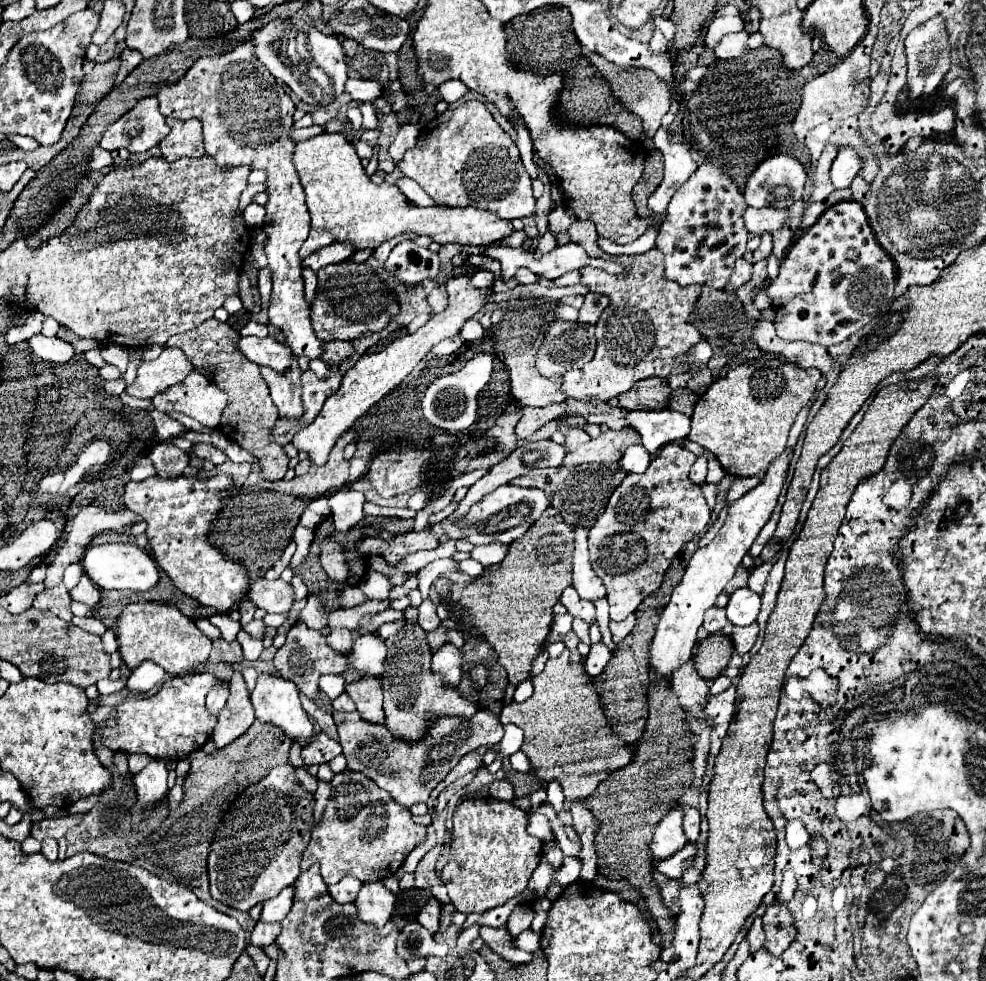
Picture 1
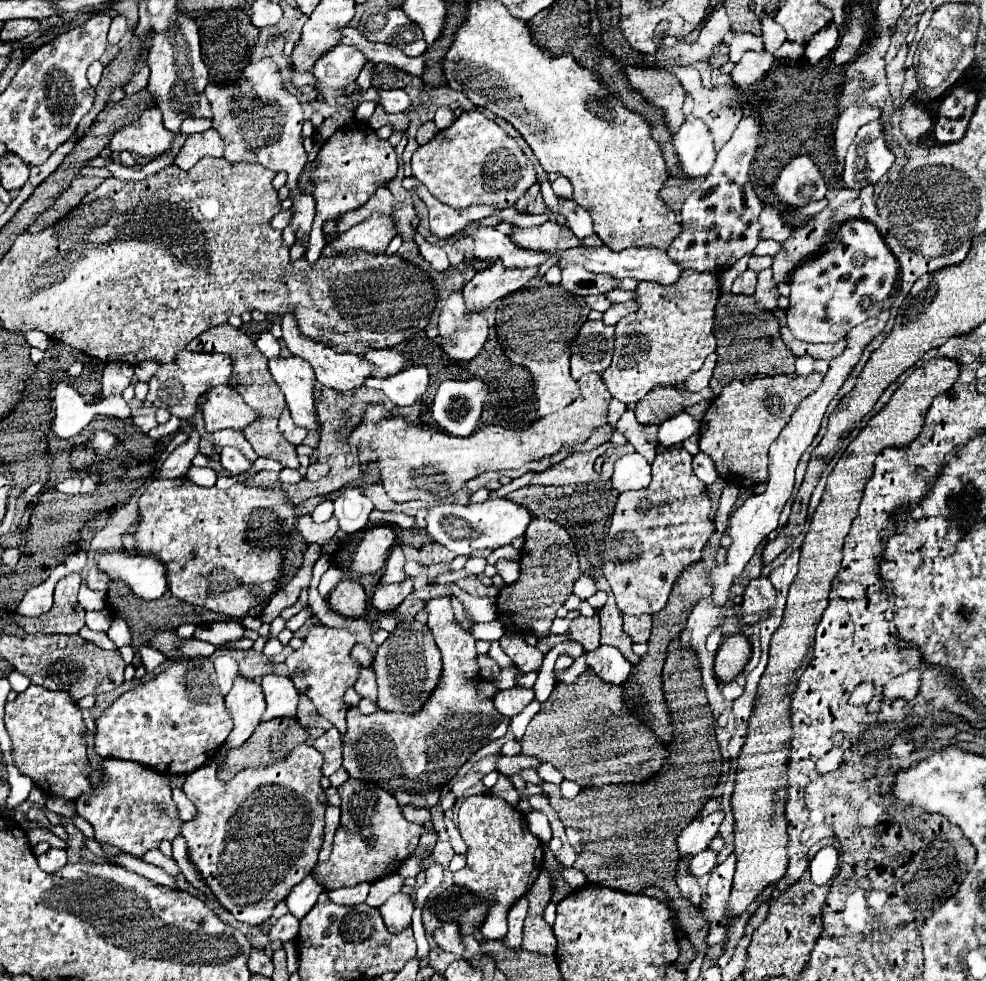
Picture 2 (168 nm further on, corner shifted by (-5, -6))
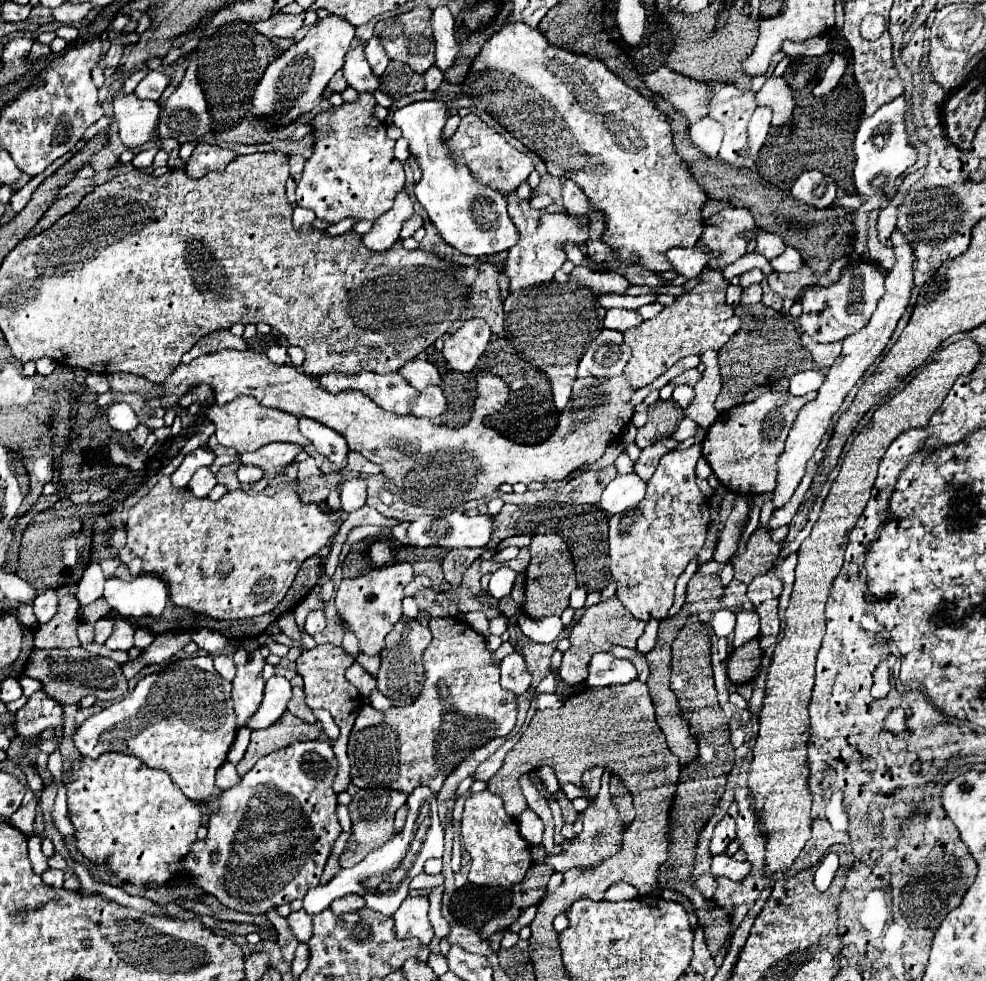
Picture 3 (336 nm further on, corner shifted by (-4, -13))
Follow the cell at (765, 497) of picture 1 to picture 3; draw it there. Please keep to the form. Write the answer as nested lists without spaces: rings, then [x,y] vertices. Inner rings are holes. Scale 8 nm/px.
[[[898,229],[892,233],[892,247],[894,247],[894,253],[896,253],[896,265],[886,275],[886,293],[878,301],[878,307],[876,307],[872,319],[868,321],[868,325],[864,329],[860,329],[858,333],[848,335],[844,339],[844,349],[840,353],[840,357],[834,361],[834,365],[828,369],[828,375],[826,375],[822,387],[818,389],[818,397],[814,401],[806,403],[800,409],[800,413],[798,413],[798,417],[796,417],[796,421],[794,421],[790,433],[788,433],[784,451],[780,453],[780,459],[776,463],[778,477],[776,477],[776,489],[772,491],[774,511],[778,511],[780,507],[784,507],[790,501],[790,497],[796,491],[800,479],[804,477],[804,467],[806,467],[808,459],[812,457],[812,453],[816,451],[822,435],[826,433],[830,417],[838,411],[838,407],[842,405],[844,397],[858,383],[858,379],[864,375],[864,371],[882,353],[882,349],[886,347],[886,343],[892,337],[892,331],[896,329],[898,319],[906,311],[908,297],[910,297],[910,291],[912,291],[912,283],[914,283],[914,277],[912,277],[912,261],[914,261],[914,257],[912,257],[912,249],[910,249],[908,241],[904,239],[904,235]]]

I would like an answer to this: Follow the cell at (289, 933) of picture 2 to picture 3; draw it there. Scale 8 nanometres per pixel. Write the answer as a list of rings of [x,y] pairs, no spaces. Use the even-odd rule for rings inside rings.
[[[302,909],[296,911],[296,913],[290,913],[290,915],[286,917],[286,921],[288,921],[290,933],[292,933],[298,941],[306,943],[306,941],[312,937],[312,917],[306,915]]]

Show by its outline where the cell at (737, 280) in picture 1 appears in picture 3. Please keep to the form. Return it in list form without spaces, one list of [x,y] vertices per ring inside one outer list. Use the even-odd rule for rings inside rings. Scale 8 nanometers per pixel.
[[[752,285],[752,287],[746,287],[742,289],[742,303],[744,305],[754,305],[754,303],[760,303],[760,297],[762,297],[762,289],[760,285]]]

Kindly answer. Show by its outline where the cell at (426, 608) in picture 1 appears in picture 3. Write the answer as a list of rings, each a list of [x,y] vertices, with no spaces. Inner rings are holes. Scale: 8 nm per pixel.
[[[432,617],[428,627],[432,631],[432,643],[424,653],[426,681],[416,703],[392,707],[386,713],[364,705],[356,717],[348,741],[348,757],[352,763],[352,785],[360,789],[384,787],[410,795],[410,791],[424,785],[438,793],[460,761],[486,745],[492,737],[506,737],[516,725],[516,697],[500,687],[500,669],[492,663],[492,653],[484,645],[484,635],[456,617]]]

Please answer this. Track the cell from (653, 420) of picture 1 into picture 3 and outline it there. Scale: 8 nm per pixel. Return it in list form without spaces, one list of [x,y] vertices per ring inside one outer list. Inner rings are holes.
[[[682,419],[680,421],[680,425],[678,425],[678,429],[674,431],[674,435],[672,435],[672,439],[676,439],[676,441],[684,441],[684,439],[688,439],[688,437],[692,437],[696,433],[696,423],[692,421],[692,419]]]

